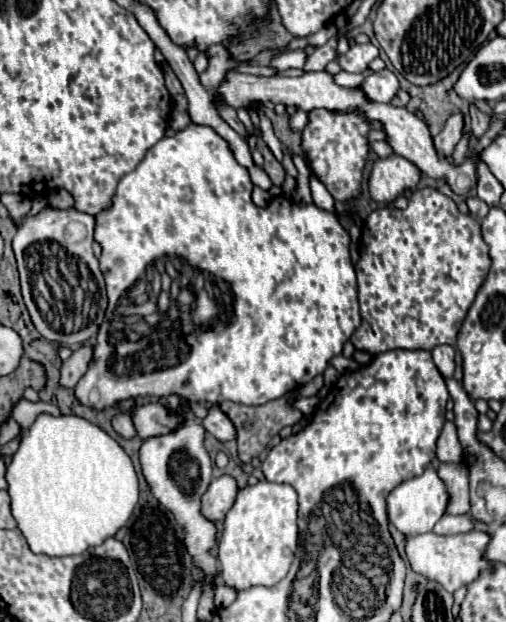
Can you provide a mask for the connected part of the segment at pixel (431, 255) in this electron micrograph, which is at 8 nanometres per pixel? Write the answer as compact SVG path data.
M418 189L410 195L406 209L382 207L372 211L362 223L362 249L356 263L358 297L362 325L352 335L352 345L372 355L388 349L426 349L436 345L456 345L456 335L468 313L476 291L490 269L488 245L482 239L480 223L458 211L456 203L436 189Z

